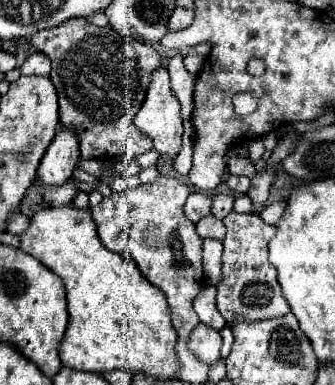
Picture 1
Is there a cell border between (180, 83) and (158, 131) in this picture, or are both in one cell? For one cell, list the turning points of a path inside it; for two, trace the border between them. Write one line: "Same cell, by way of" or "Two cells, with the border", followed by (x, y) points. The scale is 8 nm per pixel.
Two cells, with the border (167, 66), (171, 78), (171, 89), (181, 102), (181, 117), (186, 122)

